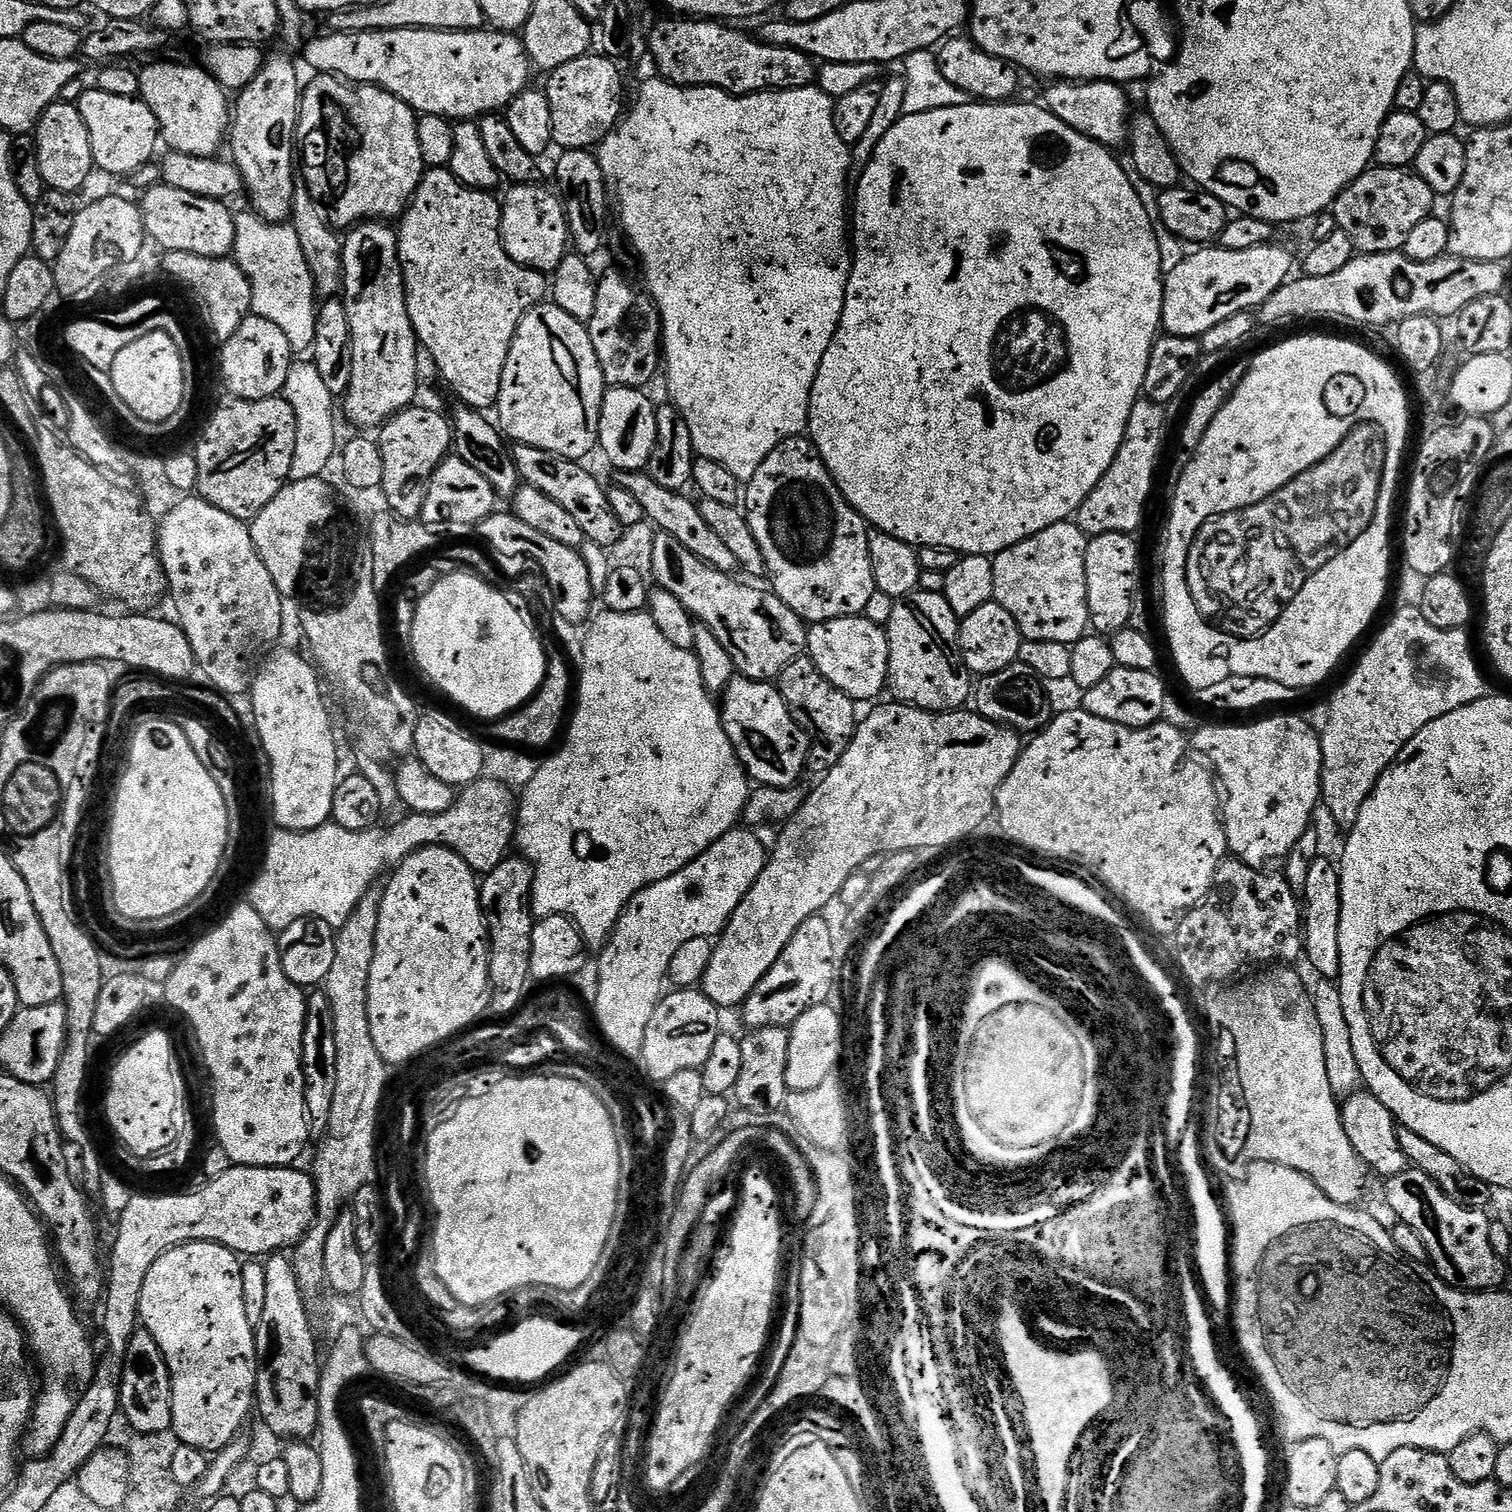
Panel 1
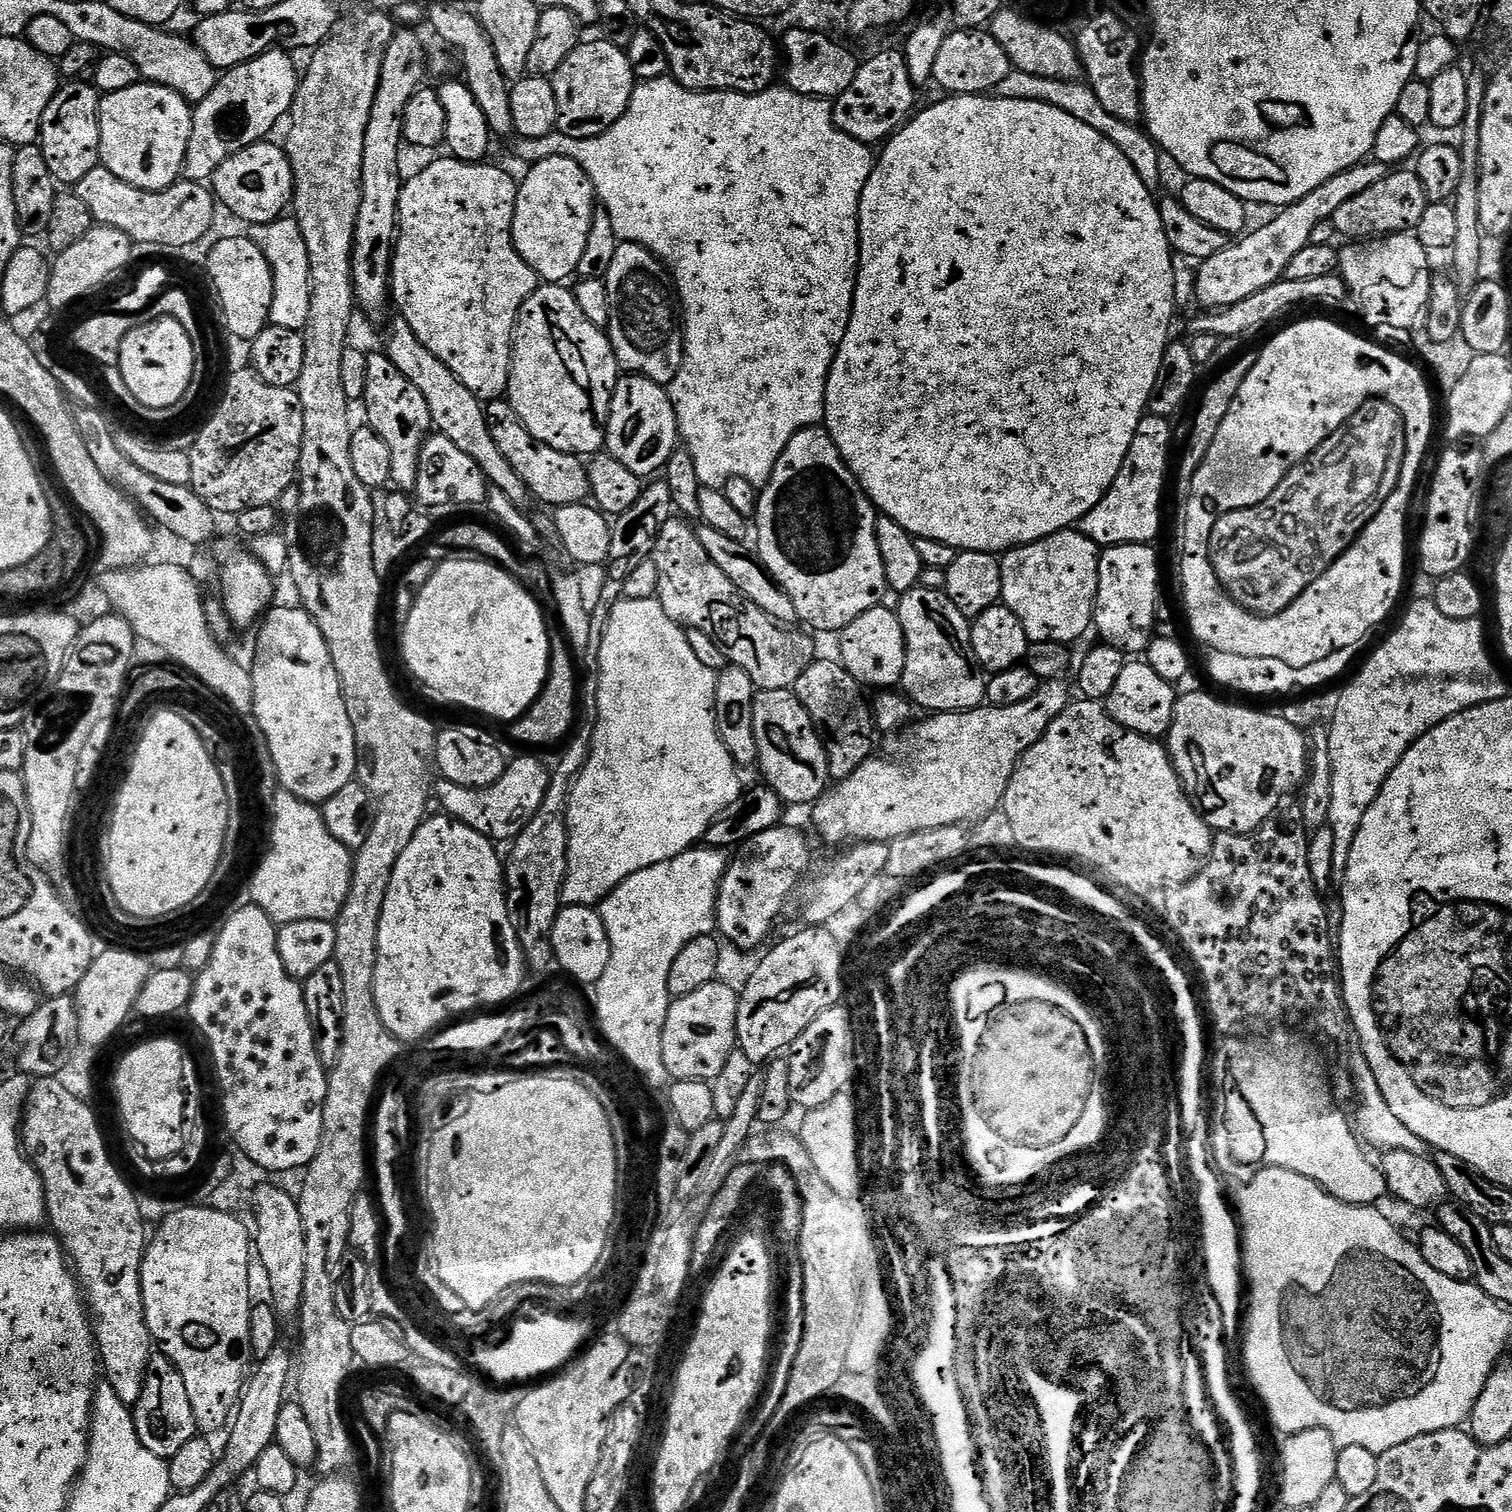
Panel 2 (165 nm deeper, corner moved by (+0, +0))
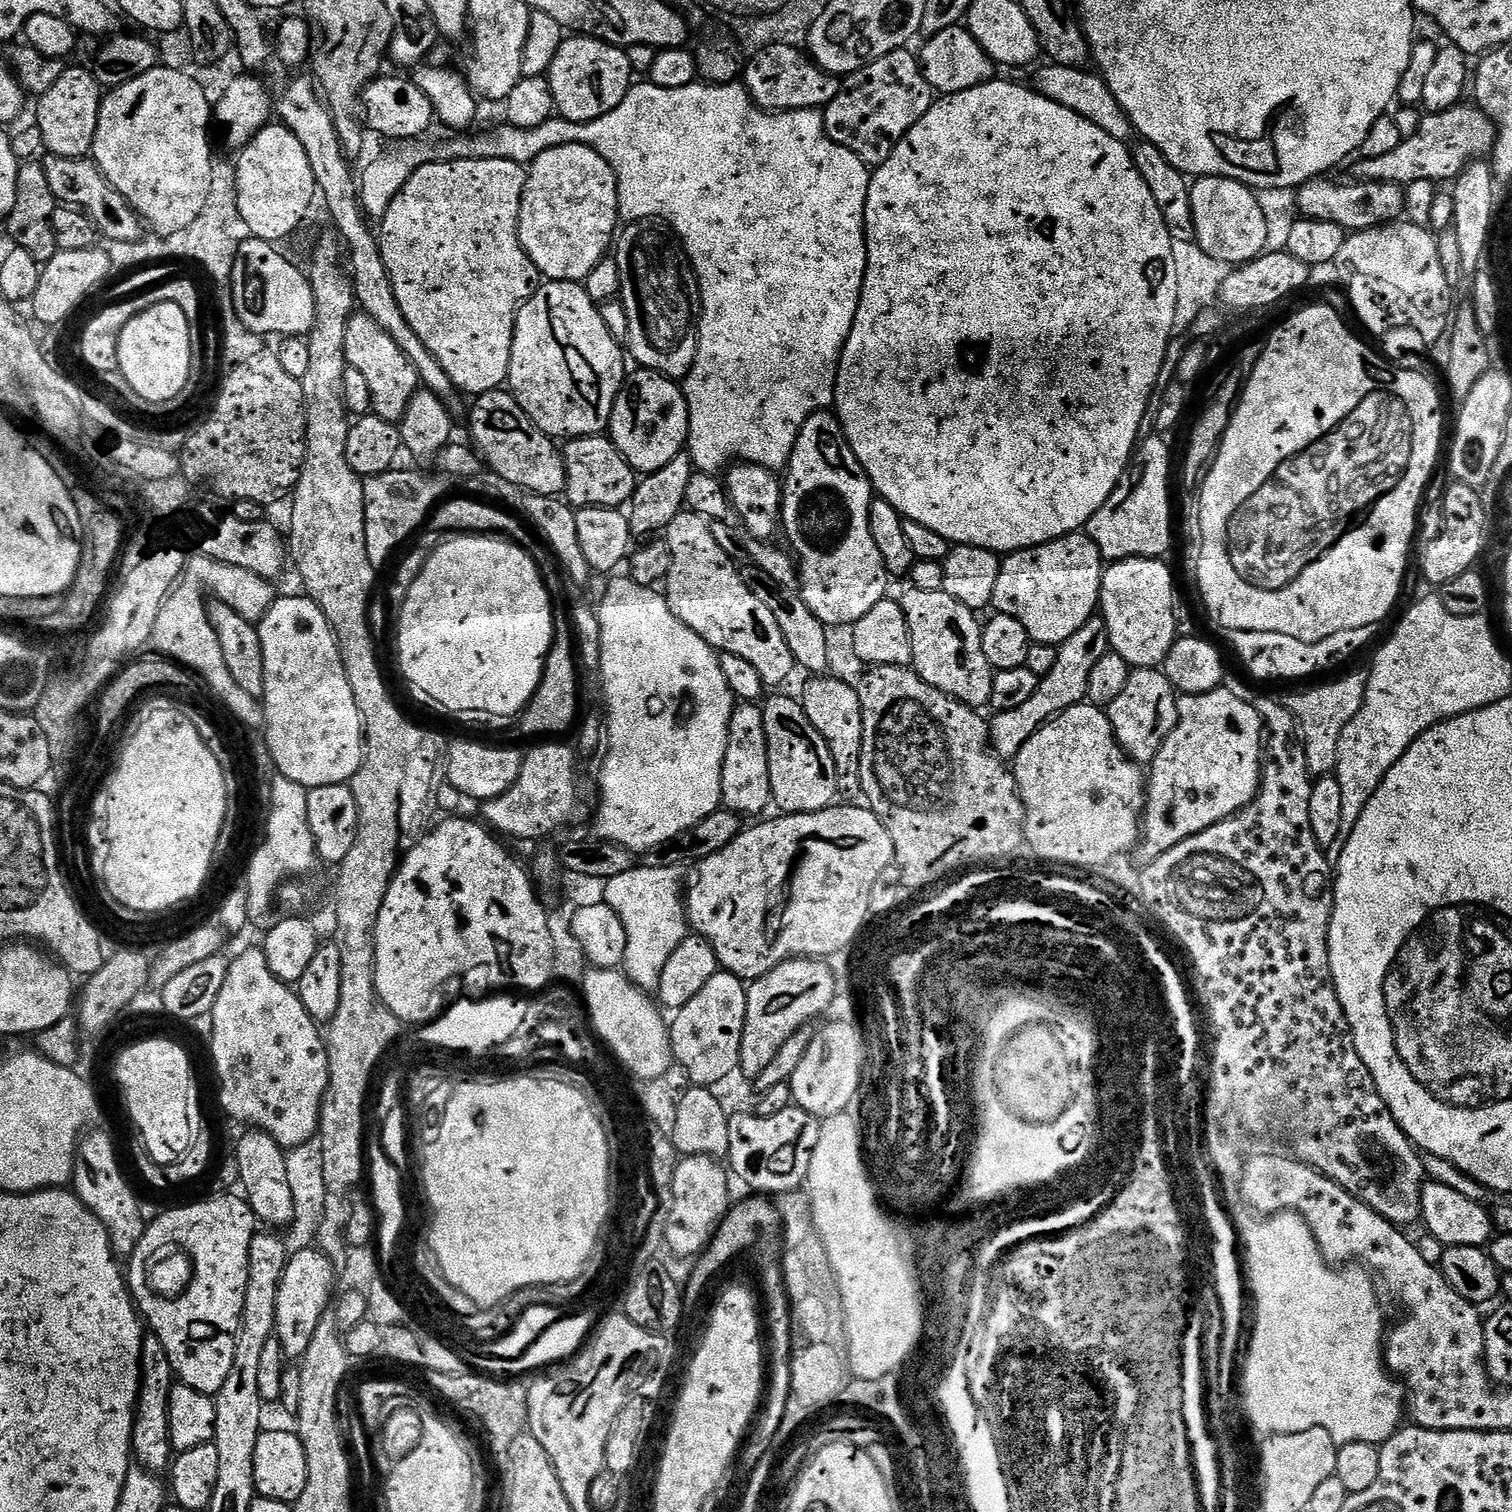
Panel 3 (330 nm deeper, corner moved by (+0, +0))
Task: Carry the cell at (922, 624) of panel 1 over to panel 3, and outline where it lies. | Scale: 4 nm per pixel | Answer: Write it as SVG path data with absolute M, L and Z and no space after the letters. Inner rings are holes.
M914 587L900 605L910 626L911 667L930 686L942 690L942 694L974 709L983 709L992 693L994 669L982 651L982 624L976 621L977 613L944 591L930 594Z

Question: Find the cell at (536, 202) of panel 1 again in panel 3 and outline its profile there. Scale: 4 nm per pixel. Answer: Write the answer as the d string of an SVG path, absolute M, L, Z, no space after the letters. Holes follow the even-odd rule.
M567 144L566 146L554 146L550 150L546 150L546 154L538 154L538 158L534 163L527 165L526 171L528 177L526 178L526 186L522 194L522 202L520 203L520 241L526 250L526 254L534 262L534 266L538 266L540 275L545 281L574 280L583 282L590 272L606 259L618 236L618 227L616 228L616 224L619 225L621 219L620 207L618 206L618 186L616 185L614 170L608 165L606 158L602 158L602 154L598 154L590 146Z

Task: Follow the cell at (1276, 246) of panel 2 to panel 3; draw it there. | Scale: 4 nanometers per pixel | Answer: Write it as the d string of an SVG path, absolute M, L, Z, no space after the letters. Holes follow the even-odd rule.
M1457 106L1445 112L1434 112L1425 115L1421 119L1420 129L1413 136L1404 137L1404 141L1390 154L1379 158L1357 159L1355 161L1355 163L1357 162L1356 174L1354 174L1355 179L1390 182L1401 186L1422 182L1423 180L1433 182L1441 182L1440 180L1454 181L1466 165L1471 163L1472 160L1487 157L1491 153L1493 146L1496 145L1496 125L1493 124L1492 119L1475 106L1464 107Z

